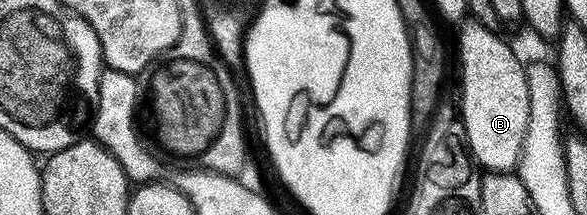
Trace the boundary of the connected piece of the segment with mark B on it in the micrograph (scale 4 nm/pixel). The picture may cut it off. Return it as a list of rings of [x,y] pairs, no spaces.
[[[467,21],[459,29],[459,67],[463,70],[461,118],[469,154],[484,172],[514,172],[523,154],[529,125],[529,85],[524,64],[519,64],[514,49],[501,36],[495,35],[499,33],[492,28]]]

